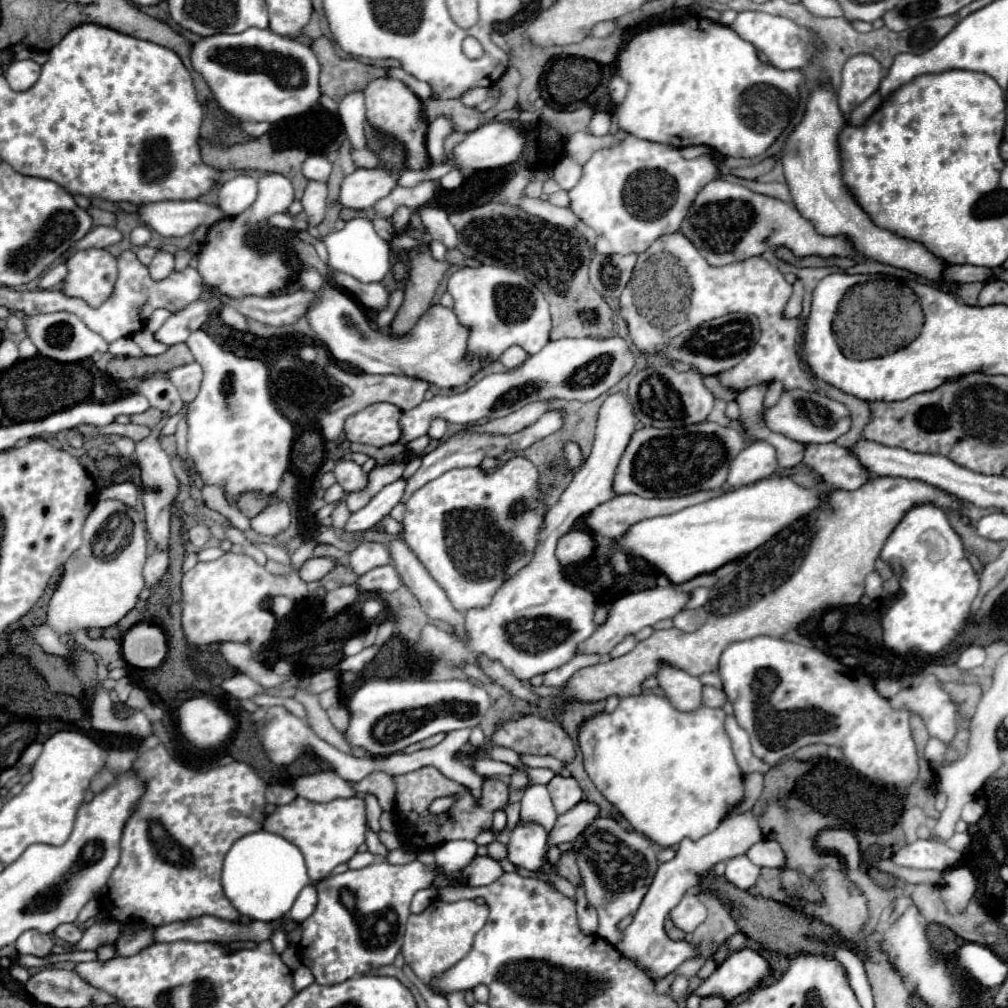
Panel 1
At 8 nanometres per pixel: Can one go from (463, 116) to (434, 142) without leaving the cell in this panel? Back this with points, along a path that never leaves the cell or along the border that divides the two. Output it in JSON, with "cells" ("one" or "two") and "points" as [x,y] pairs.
{"cells":"two","points":[[429,123],[436,120],[438,116],[449,116],[450,120],[454,121],[454,130]]}

